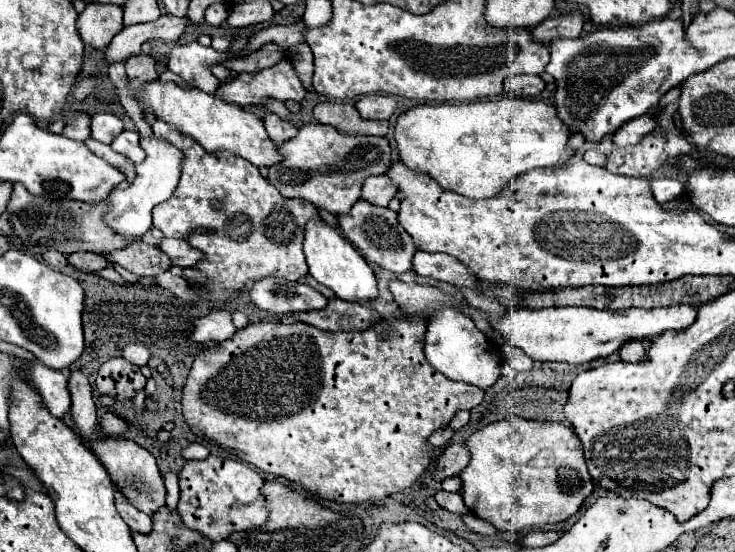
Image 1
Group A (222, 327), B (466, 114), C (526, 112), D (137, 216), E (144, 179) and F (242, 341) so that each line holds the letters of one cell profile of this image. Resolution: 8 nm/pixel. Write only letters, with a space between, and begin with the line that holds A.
A
B C
D E
F

